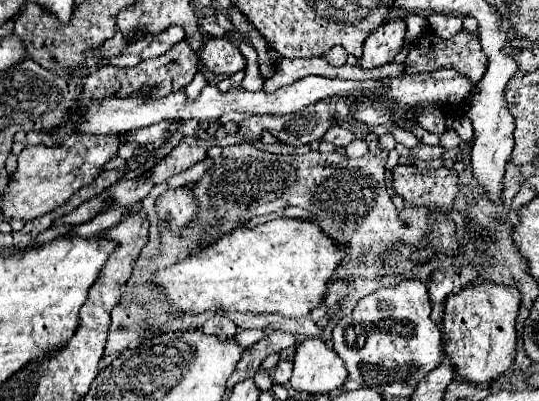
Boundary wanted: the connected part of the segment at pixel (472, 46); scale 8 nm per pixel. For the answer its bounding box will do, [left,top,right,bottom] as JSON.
[405,31,485,85]

